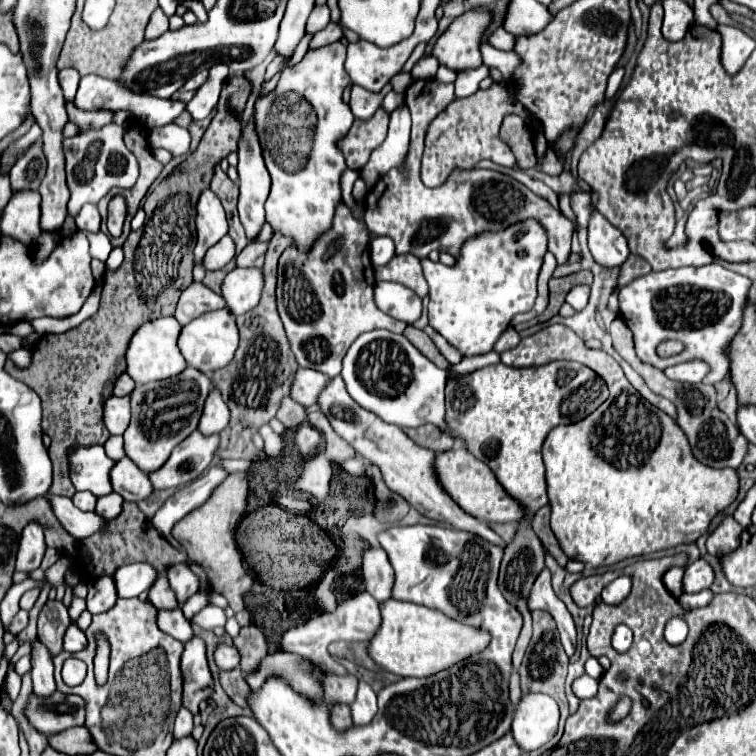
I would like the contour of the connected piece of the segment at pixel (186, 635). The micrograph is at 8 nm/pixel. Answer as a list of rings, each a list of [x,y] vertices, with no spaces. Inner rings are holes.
[[[159,610],[159,628],[183,644],[195,636],[189,620],[181,610]]]

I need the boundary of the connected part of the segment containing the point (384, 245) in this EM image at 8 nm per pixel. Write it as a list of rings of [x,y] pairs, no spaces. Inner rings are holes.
[[[379,236],[369,244],[371,250],[371,260],[375,266],[385,266],[391,262],[391,258],[395,256],[395,246],[391,242],[391,238],[387,236]]]

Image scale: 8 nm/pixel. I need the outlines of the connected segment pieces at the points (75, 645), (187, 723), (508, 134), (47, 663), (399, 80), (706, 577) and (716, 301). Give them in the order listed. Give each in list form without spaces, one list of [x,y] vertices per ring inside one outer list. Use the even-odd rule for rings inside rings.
[[[71,624],[65,632],[65,638],[63,638],[63,648],[67,652],[79,652],[87,646],[87,638],[85,638],[85,632],[79,630],[75,624]]]
[[[181,706],[177,712],[177,718],[175,718],[173,734],[175,734],[175,738],[183,738],[183,734],[191,734],[191,730],[193,730],[193,714],[185,706]]]
[[[507,116],[501,126],[501,138],[513,150],[519,168],[535,168],[535,144],[533,134],[527,128],[525,120],[519,116]]]
[[[35,640],[33,642],[33,658],[31,658],[31,676],[33,676],[33,690],[39,698],[49,698],[57,688],[53,680],[53,660],[49,656],[49,650]]]
[[[399,72],[399,76],[395,74],[395,78],[391,80],[391,86],[393,86],[395,92],[401,92],[401,94],[403,94],[403,92],[411,86],[411,82],[413,82],[411,74],[403,74],[403,72]]]
[[[703,558],[697,562],[691,562],[685,568],[685,578],[683,578],[685,592],[701,592],[701,590],[709,588],[713,584],[713,580],[715,580],[715,570]]]
[[[707,264],[701,268],[689,266],[635,278],[619,290],[619,308],[625,324],[635,336],[635,352],[643,362],[665,370],[667,366],[691,358],[703,358],[713,366],[713,372],[703,378],[703,384],[717,384],[729,372],[731,360],[727,348],[741,330],[743,310],[749,304],[749,288],[749,278],[731,272],[721,264]],[[663,340],[677,340],[685,348],[681,354],[661,358],[657,354],[657,346]]]

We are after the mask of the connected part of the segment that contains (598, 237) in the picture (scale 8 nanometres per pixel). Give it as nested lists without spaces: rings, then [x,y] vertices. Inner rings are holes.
[[[595,212],[589,222],[589,250],[601,268],[617,268],[629,258],[623,232],[619,232],[599,212]]]

